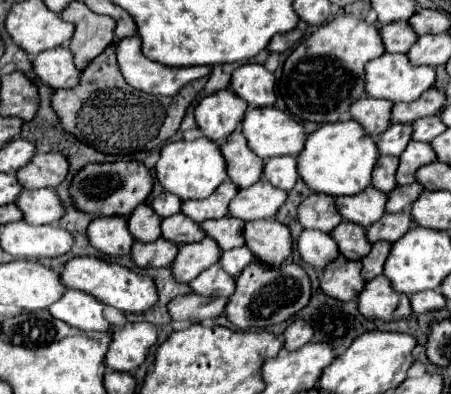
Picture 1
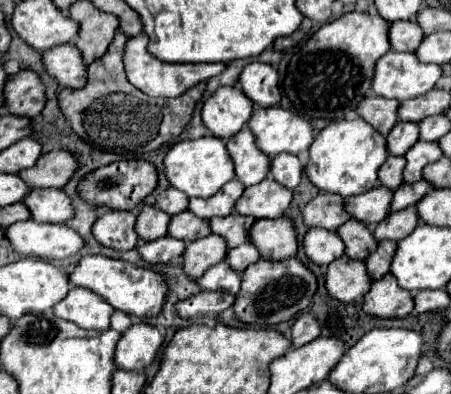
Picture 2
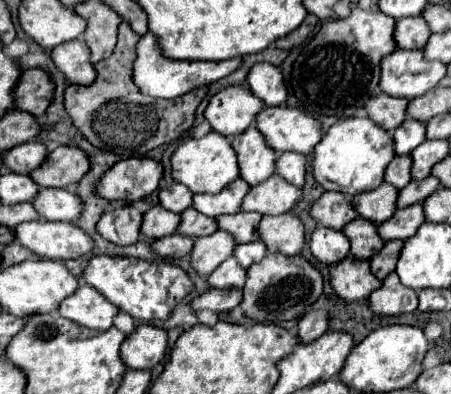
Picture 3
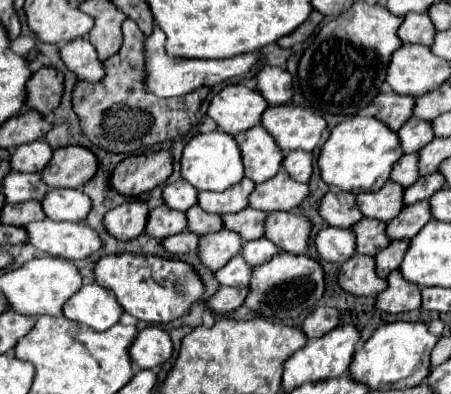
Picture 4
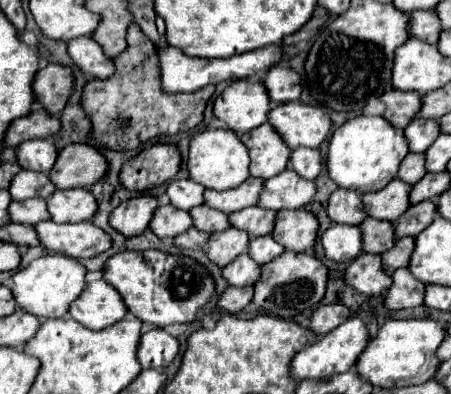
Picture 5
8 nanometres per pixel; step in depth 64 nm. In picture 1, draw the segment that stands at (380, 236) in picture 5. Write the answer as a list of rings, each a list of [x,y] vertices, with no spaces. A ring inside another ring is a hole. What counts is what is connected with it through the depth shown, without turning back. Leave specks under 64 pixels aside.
[[[342,222],[332,230],[332,236],[338,242],[340,254],[348,260],[360,260],[372,250],[372,244],[366,238],[366,228],[360,224]]]

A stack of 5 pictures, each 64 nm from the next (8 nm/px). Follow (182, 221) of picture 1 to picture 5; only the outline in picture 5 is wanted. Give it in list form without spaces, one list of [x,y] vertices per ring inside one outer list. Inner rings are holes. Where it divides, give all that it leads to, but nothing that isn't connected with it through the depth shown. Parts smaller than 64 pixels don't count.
[[[206,204],[192,208],[190,214],[192,214],[194,226],[198,230],[204,230],[204,232],[220,232],[220,230],[230,228],[228,214],[224,214],[220,210],[214,210],[214,208],[208,208]]]

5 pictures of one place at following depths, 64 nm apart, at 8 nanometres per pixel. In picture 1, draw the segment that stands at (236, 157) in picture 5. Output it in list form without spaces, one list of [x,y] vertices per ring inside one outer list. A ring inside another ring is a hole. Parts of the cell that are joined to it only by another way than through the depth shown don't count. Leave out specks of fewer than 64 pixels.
[[[206,136],[186,142],[170,142],[162,148],[160,152],[160,160],[156,162],[154,168],[156,178],[160,180],[162,188],[180,196],[182,200],[190,200],[190,198],[208,198],[222,182],[228,180],[226,174],[226,160],[222,156],[222,150],[216,142],[208,140]]]

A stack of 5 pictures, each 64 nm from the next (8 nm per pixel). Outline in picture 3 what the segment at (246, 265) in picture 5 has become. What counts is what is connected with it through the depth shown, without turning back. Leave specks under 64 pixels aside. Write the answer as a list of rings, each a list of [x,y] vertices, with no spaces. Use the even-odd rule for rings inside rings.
[[[234,256],[222,262],[212,276],[208,276],[210,286],[214,288],[242,288],[246,282],[246,268],[242,268]]]

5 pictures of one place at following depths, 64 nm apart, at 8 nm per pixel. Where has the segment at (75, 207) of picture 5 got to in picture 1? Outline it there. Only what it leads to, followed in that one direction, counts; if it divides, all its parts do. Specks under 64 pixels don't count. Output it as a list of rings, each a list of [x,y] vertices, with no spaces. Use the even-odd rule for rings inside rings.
[[[52,188],[24,190],[16,204],[24,212],[24,220],[30,224],[52,224],[66,214],[60,196]]]

